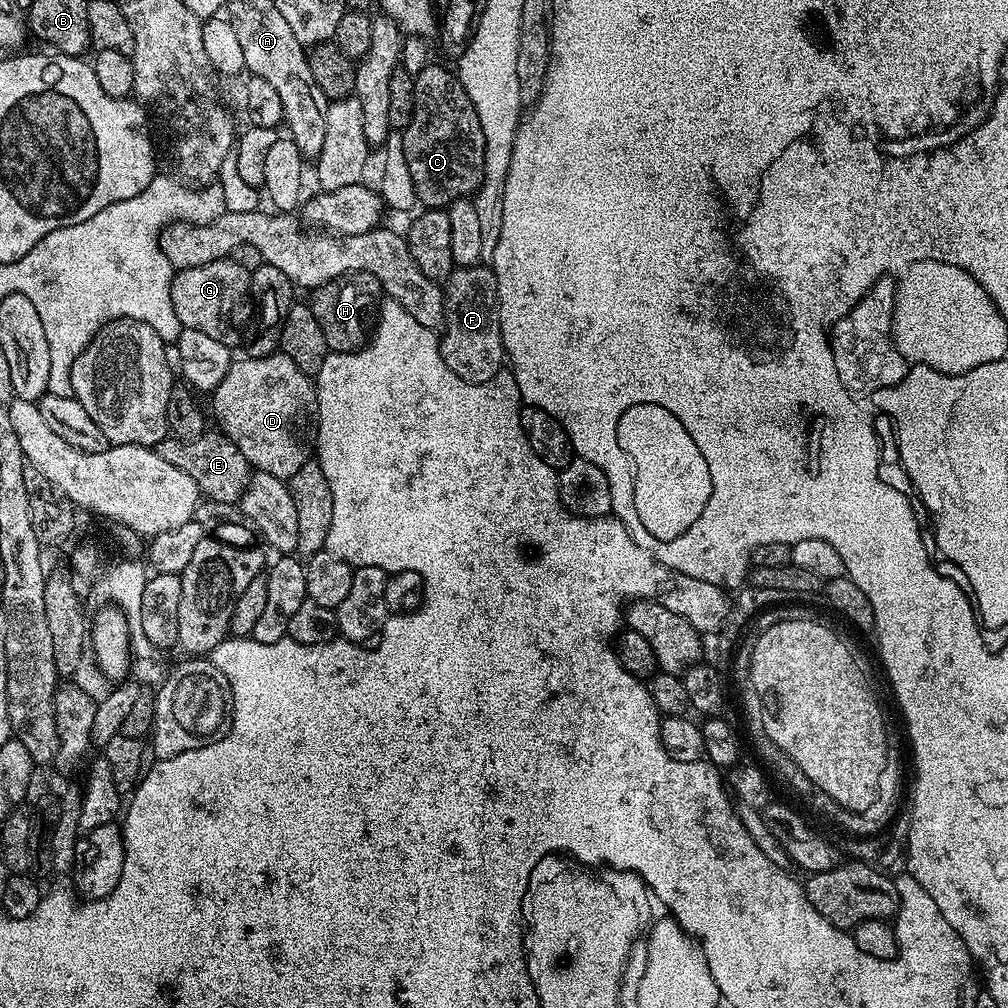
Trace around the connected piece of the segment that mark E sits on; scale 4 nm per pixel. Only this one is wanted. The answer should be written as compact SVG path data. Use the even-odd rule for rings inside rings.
M216 430L205 431L203 436L193 440L177 440L175 438L165 438L154 446L154 450L170 466L178 466L200 487L201 493L209 500L217 500L220 503L235 505L248 486L248 480L254 471L248 459L230 442L227 436Z

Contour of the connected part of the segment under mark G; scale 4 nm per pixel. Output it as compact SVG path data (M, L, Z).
M231 258L215 260L202 266L179 269L172 277L170 298L174 306L174 314L185 328L202 330L202 334L210 334L210 338L218 338L218 342L236 346L240 336L231 324L232 311L236 303L250 292L250 273L242 270Z

